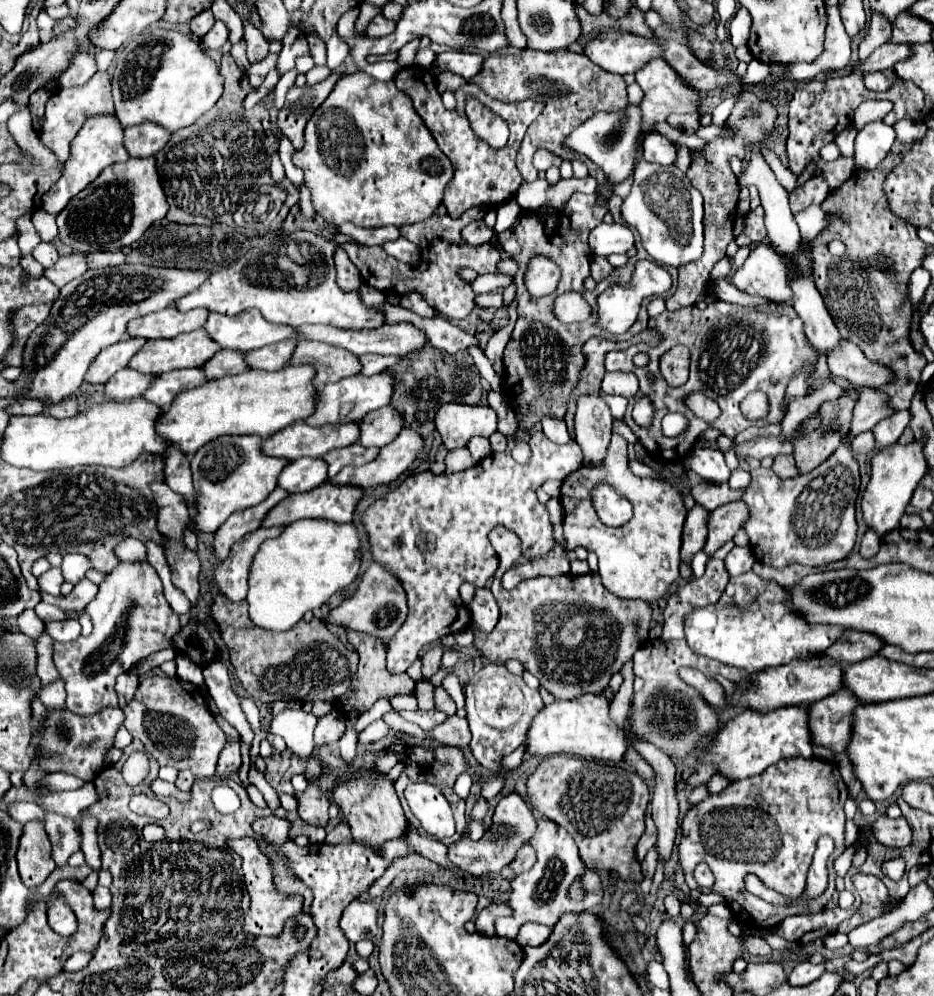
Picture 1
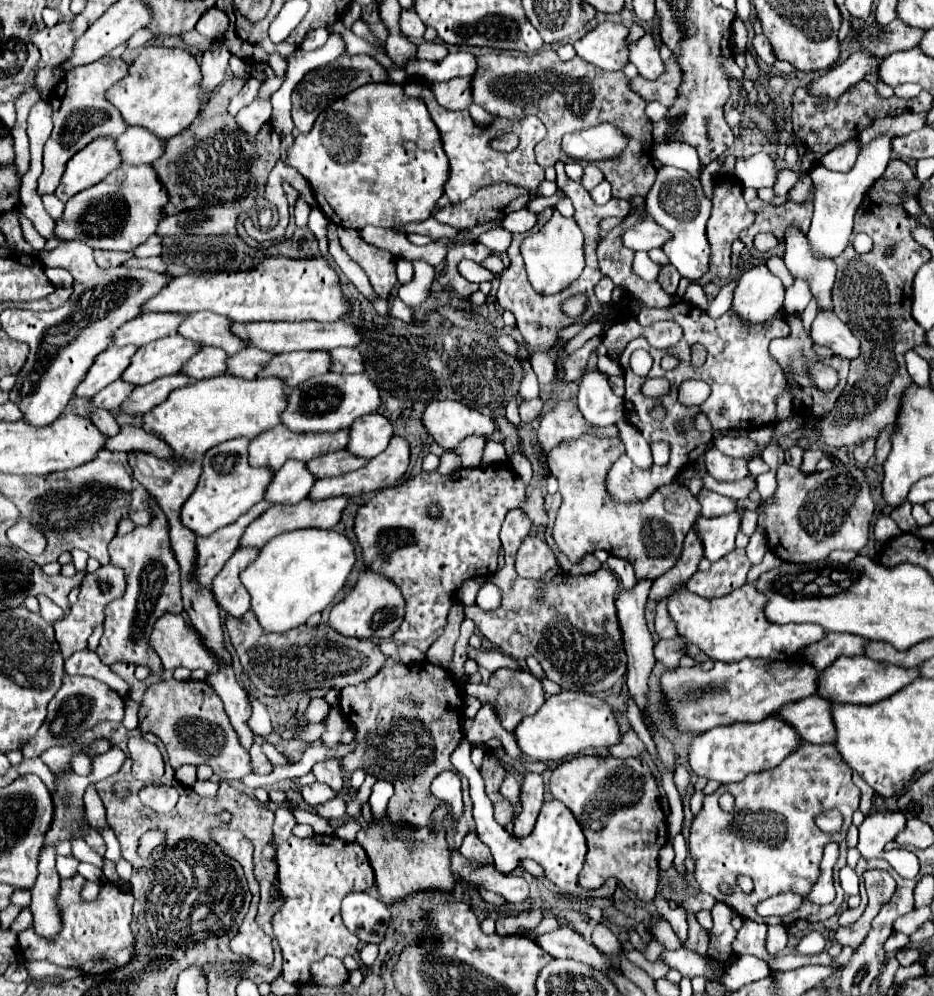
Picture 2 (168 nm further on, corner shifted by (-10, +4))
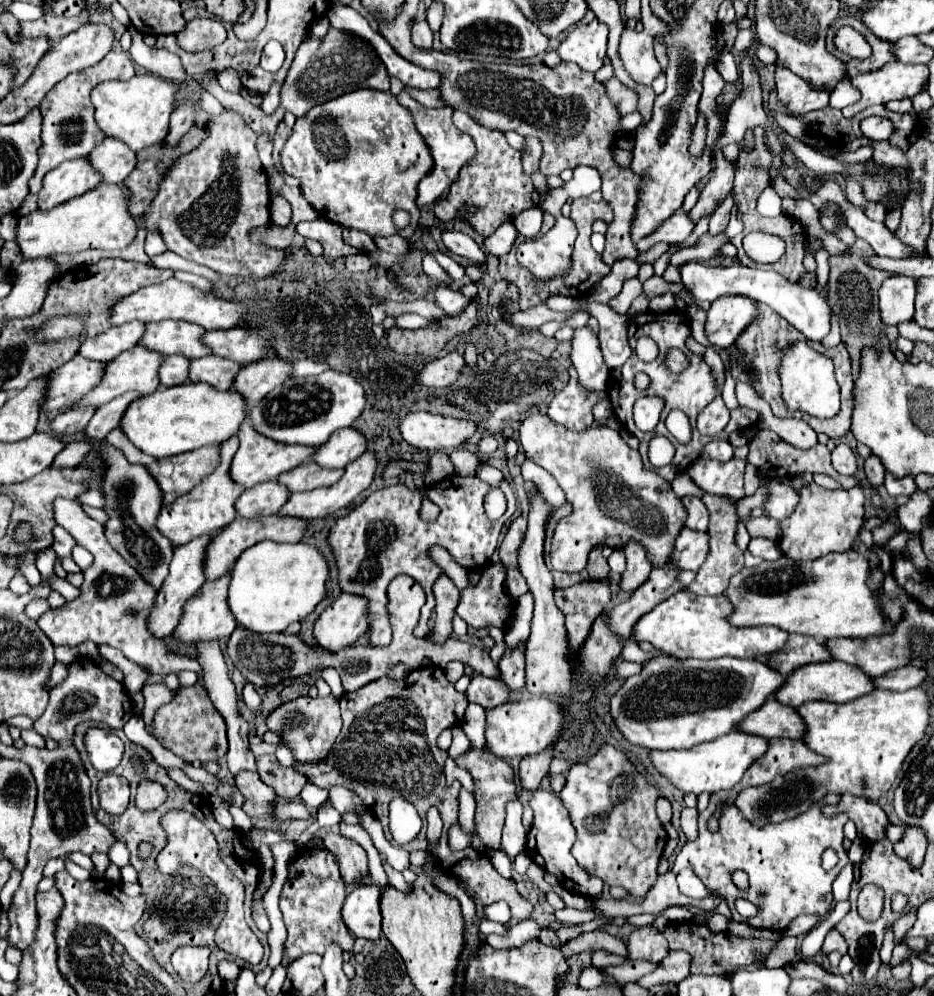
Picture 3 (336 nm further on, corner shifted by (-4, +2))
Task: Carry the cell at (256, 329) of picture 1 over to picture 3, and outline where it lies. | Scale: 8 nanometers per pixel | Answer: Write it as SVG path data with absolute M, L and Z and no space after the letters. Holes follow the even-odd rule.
M177 320L149 322L145 324L145 334L141 336L139 344L163 356L181 354L193 360L209 354L209 348L201 344L201 332L205 330L189 322L177 322Z

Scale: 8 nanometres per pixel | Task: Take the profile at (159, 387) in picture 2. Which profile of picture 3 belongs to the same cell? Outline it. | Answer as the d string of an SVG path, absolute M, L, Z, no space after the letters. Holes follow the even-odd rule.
M125 392L123 396L117 396L115 400L111 400L105 406L99 406L91 418L91 422L83 428L83 434L89 440L105 440L105 436L117 428L117 424L121 422L121 416L125 412L125 408L131 404L131 400L135 400L139 394L137 392Z

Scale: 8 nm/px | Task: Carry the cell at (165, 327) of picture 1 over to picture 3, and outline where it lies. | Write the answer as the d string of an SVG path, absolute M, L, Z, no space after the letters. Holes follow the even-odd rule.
M137 322L109 328L101 336L95 336L93 340L85 340L81 344L81 348L77 350L77 354L87 360L109 362L117 354L121 354L137 344L137 336L141 336L141 328L145 328L145 324L137 324Z

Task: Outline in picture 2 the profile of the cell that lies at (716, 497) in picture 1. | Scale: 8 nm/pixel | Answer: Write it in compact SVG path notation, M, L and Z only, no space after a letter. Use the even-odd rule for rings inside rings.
M701 490L699 496L697 496L699 504L701 504L701 514L711 518L711 516L723 516L723 514L729 514L735 510L737 506L737 500L733 498L727 498L727 496L721 496L721 494L715 494L711 490Z

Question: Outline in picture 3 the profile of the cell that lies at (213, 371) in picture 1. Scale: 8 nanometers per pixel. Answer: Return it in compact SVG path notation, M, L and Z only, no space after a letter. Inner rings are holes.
M165 356L159 366L159 382L163 386L177 386L187 382L189 360L185 356Z

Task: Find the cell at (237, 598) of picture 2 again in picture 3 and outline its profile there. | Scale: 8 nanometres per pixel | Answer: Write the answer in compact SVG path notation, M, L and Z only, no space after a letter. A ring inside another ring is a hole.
M225 574L215 584L203 584L197 590L197 594L191 600L187 600L187 604L183 606L181 620L171 636L183 646L195 646L197 642L229 638L231 632L235 630L235 620L233 620L233 614L229 612L229 606L227 606L227 588L229 588L229 574Z

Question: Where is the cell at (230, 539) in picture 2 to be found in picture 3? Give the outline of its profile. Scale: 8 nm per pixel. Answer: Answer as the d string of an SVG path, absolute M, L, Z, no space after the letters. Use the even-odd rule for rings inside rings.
M217 532L205 534L197 540L191 540L189 544L185 544L181 548L175 548L175 556L173 556L173 562L171 562L171 572L165 578L163 586L159 588L155 604L151 606L151 612L147 616L147 628L155 638L165 638L165 636L169 636L169 632L173 632L173 626L177 626L177 620L181 616L181 608L203 586L205 578L201 576L201 564L205 560L205 544L209 544L213 534L217 534Z

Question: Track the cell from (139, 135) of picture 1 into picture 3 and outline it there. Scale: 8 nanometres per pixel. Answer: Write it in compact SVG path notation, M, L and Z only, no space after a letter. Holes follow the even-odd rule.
M105 138L91 154L87 154L87 162L101 174L105 184L121 184L137 160L131 148L125 148L119 140Z

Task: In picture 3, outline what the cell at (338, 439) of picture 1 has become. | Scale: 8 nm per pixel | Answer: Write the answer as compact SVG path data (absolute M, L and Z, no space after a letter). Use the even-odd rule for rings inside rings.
M245 420L239 426L237 436L241 440L241 446L239 446L237 454L233 456L233 462L231 462L231 468L229 468L229 476L231 476L231 480L235 484L239 484L243 488L251 488L255 484L275 480L279 474L287 472L289 468L297 468L299 464L309 460L311 446L299 446L299 444L297 446L289 446L289 444L277 444L273 440L265 440L265 436L261 436L259 432L253 432L253 426L249 424L249 420Z

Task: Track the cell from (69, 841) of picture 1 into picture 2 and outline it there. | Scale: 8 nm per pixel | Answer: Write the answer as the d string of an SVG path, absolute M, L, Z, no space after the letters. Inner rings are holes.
M57 856L57 872L61 880L73 878L77 874L79 860L75 856Z

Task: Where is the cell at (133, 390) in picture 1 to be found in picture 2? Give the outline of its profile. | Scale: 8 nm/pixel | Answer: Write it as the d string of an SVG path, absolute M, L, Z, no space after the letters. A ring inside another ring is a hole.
M117 378L107 388L103 388L99 394L95 394L93 406L101 406L105 410L115 410L129 398L129 394L133 390L135 390L135 384L129 384L129 382L121 380L121 378Z

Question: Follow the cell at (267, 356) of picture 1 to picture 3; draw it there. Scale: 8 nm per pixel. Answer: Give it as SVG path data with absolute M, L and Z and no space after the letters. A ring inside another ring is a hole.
M203 356L191 360L189 364L189 382L207 382L217 390L229 390L233 378L239 370L239 364L229 360L221 360L219 356Z

